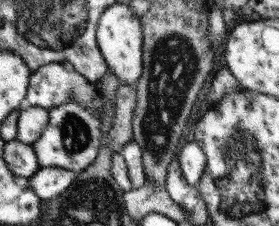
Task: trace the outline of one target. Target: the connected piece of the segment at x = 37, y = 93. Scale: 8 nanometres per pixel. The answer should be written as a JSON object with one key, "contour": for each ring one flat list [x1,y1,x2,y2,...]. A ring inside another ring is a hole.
{"contour":[[63,61,50,63,32,72,31,85,29,86,28,97,25,99,27,105,44,107,51,110,54,107,64,105,70,99,78,101,81,105,86,105,88,109,96,109,101,113,102,124,105,120,106,101,99,88,99,83,87,79,81,72,76,69,67,69]]}

